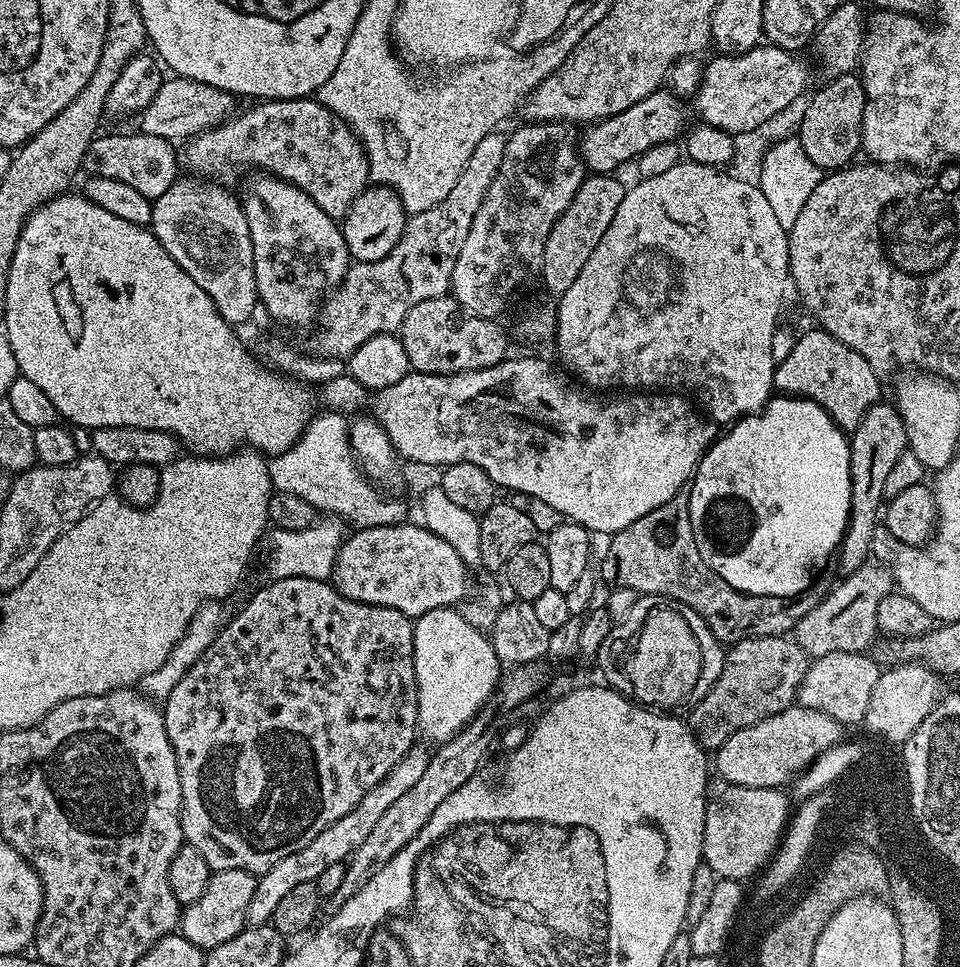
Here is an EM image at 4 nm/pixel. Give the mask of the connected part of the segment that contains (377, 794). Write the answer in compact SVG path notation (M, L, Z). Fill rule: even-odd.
M413 746L396 763L394 770L390 770L390 774L386 774L386 778L382 778L382 782L378 786L374 786L374 790L370 790L366 794L366 798L362 798L362 802L358 802L358 806L354 806L354 810L350 810L350 814L346 814L342 818L338 818L338 822L326 826L326 830L322 830L322 834L318 834L318 838L314 838L314 842L302 846L302 850L294 850L294 854L286 854L286 858L282 858L282 862L274 862L274 866L270 866L270 870L263 872L256 881L254 898L250 898L250 907L246 910L248 924L255 926L269 923L274 909L278 906L278 901L289 890L294 890L294 886L302 886L302 882L315 882L319 875L334 863L347 861L352 852L358 850L358 846L362 846L362 841L371 833L373 826L382 819L382 813L401 794L406 794L406 790L411 790L418 783L418 778L422 778L428 758L427 751L423 752L420 746Z

